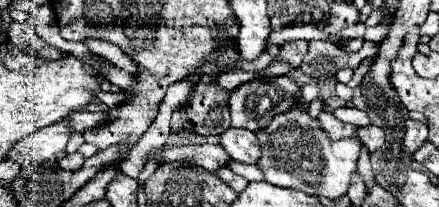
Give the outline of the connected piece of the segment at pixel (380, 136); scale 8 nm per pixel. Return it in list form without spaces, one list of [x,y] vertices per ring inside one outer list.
[[[368,125],[368,127],[360,127],[358,129],[358,139],[368,147],[370,153],[374,153],[376,149],[380,149],[384,145],[384,131],[376,125]]]

